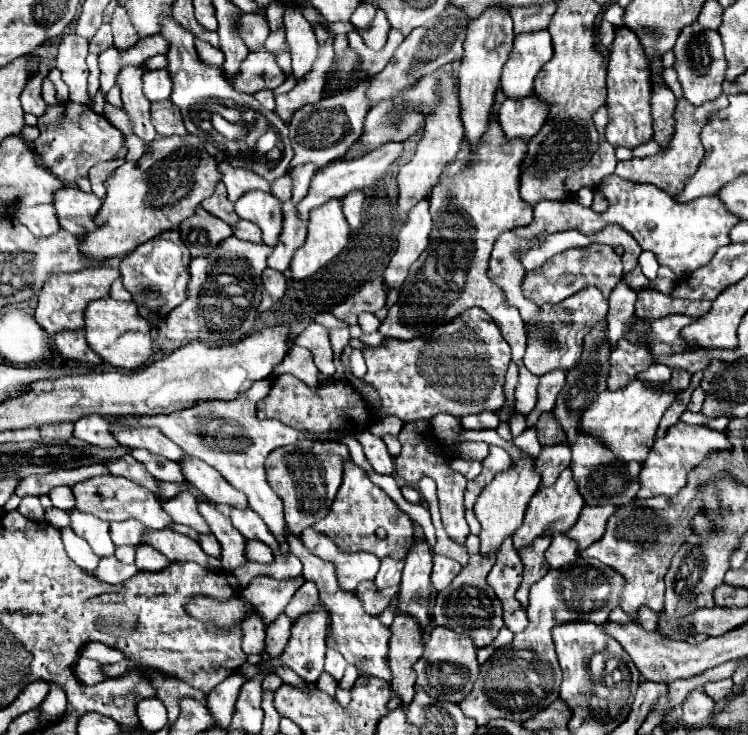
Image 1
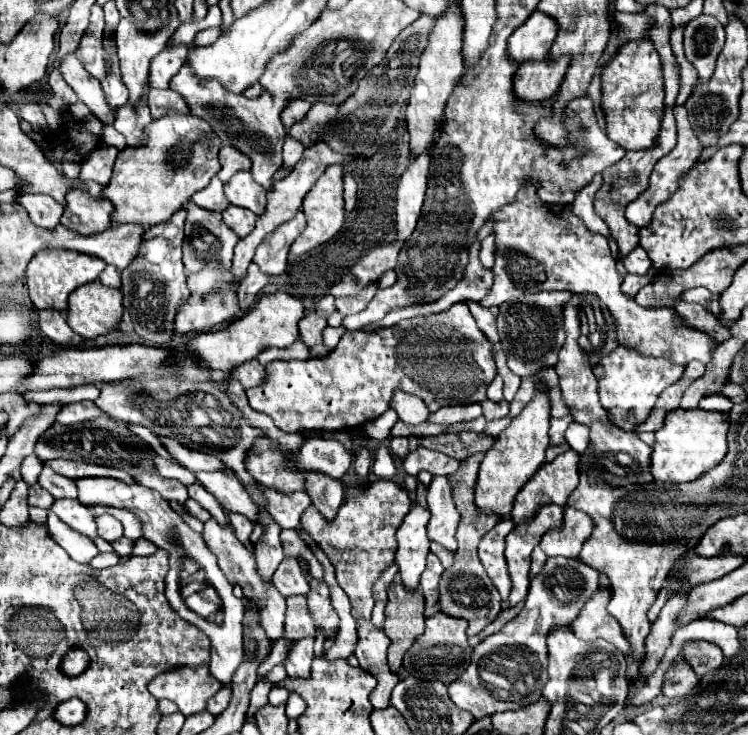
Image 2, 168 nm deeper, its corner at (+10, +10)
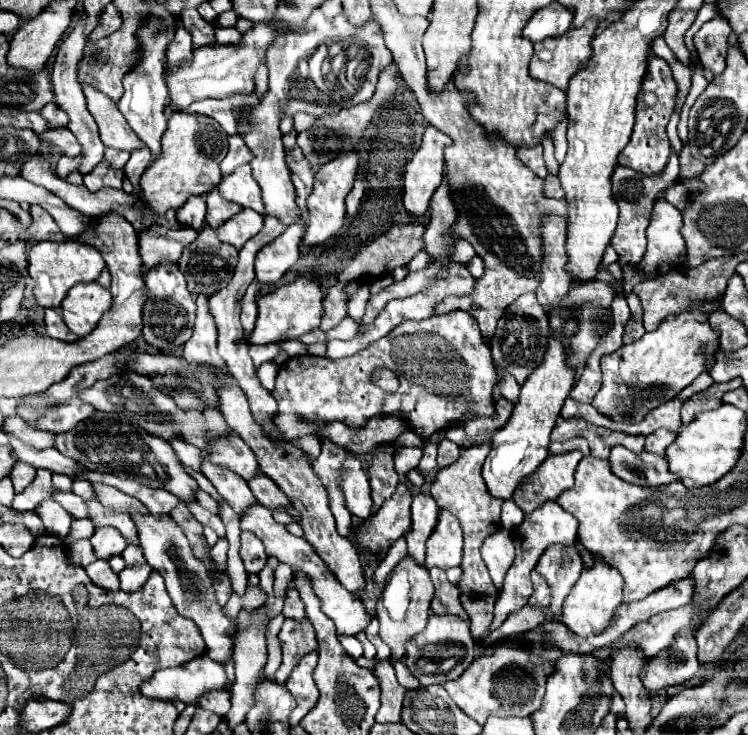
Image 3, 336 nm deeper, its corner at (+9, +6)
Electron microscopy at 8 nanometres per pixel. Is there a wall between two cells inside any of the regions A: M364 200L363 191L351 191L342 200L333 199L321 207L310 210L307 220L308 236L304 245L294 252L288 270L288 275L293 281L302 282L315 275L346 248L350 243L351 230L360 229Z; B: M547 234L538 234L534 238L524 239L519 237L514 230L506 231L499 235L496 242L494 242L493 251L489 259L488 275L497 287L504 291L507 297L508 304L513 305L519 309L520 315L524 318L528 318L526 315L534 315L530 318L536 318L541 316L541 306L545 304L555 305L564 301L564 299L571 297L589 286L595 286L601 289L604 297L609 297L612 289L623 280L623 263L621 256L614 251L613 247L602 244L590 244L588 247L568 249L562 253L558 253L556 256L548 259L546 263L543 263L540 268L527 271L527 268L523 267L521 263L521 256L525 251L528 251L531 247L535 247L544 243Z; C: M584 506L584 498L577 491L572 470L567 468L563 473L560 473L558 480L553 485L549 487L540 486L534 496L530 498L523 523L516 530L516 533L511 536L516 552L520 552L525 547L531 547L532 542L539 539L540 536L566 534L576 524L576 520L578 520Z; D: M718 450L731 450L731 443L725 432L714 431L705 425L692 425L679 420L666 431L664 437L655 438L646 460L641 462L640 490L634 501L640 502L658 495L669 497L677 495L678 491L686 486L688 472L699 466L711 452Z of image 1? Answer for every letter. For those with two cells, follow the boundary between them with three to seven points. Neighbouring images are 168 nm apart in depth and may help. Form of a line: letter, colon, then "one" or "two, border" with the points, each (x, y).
A: two, border (341, 200), (340, 206), (343, 217), (351, 229)
B: two, border (527, 271), (521, 288), (528, 298), (540, 306)
C: one
D: one

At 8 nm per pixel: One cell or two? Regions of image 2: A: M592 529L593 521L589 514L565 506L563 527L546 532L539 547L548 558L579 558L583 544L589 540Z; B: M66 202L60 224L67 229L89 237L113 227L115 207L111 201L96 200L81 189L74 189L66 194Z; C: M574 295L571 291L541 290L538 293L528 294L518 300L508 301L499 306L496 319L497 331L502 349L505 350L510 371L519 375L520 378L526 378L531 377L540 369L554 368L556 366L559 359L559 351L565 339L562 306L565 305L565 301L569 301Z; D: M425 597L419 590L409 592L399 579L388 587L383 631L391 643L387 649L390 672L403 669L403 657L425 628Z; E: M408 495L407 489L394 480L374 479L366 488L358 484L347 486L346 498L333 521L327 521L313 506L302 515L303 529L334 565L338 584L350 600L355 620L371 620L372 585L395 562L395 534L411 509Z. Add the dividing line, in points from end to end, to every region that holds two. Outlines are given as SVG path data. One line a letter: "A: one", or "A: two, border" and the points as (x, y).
A: one
B: one
C: one
D: one
E: one

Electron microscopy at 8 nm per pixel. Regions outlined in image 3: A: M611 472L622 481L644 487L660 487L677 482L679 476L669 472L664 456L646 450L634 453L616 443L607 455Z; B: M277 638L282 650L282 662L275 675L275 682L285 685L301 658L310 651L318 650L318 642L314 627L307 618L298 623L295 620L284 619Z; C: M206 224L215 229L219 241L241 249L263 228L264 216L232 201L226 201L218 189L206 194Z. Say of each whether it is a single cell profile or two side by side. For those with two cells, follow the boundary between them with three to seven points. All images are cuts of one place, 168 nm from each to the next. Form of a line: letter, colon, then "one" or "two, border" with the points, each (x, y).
A: one
B: one
C: two, border (242, 209), (228, 218), (215, 229)

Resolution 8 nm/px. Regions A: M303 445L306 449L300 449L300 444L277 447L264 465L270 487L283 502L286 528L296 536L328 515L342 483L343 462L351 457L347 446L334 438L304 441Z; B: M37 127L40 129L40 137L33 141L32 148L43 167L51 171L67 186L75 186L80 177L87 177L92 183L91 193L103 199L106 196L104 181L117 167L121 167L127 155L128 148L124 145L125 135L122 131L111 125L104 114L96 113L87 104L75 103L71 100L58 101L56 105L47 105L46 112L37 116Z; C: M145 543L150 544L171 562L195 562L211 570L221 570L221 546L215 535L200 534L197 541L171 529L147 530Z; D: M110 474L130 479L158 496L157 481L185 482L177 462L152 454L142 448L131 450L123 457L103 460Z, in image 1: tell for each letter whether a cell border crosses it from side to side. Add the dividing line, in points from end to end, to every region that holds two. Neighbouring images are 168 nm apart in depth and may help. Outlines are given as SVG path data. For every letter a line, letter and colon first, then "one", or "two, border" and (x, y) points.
A: one
B: two, border (122, 161), (110, 159), (97, 162), (88, 171), (87, 176)
C: two, border (198, 542), (199, 546), (208, 555), (220, 560)
D: two, border (129, 453), (143, 466), (157, 480)

